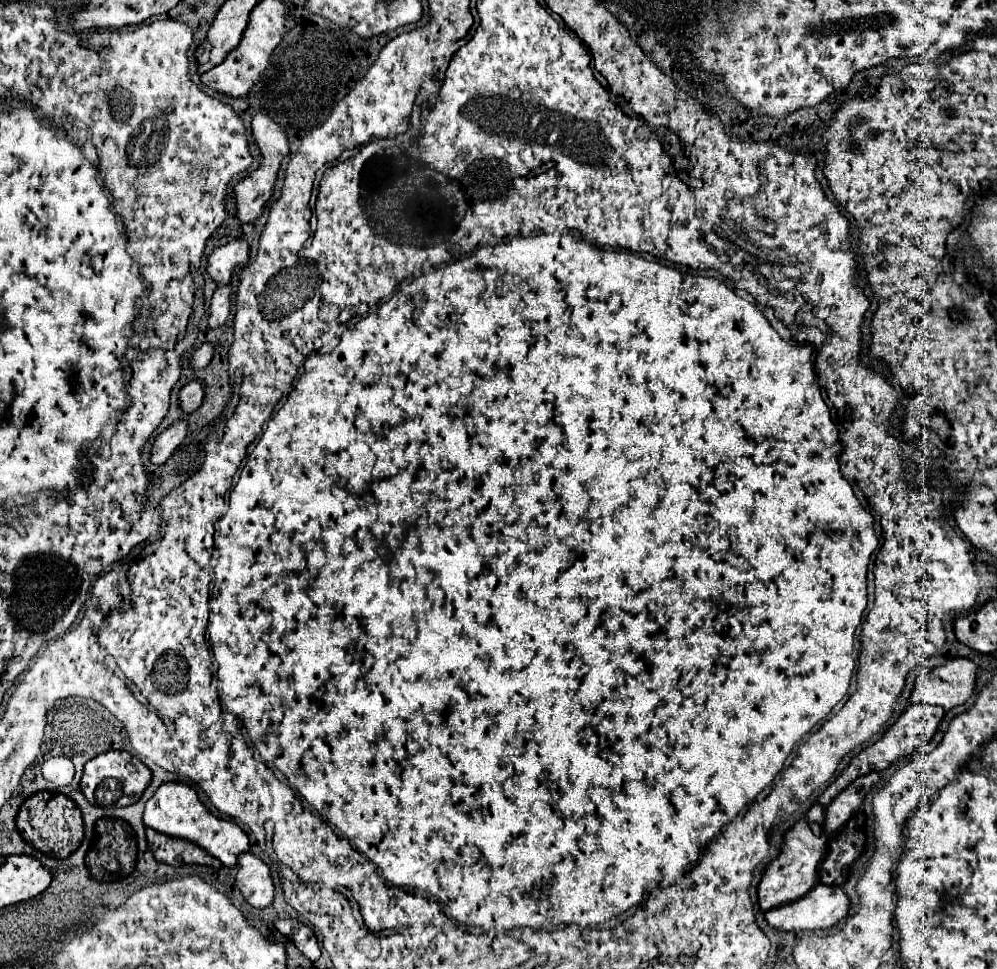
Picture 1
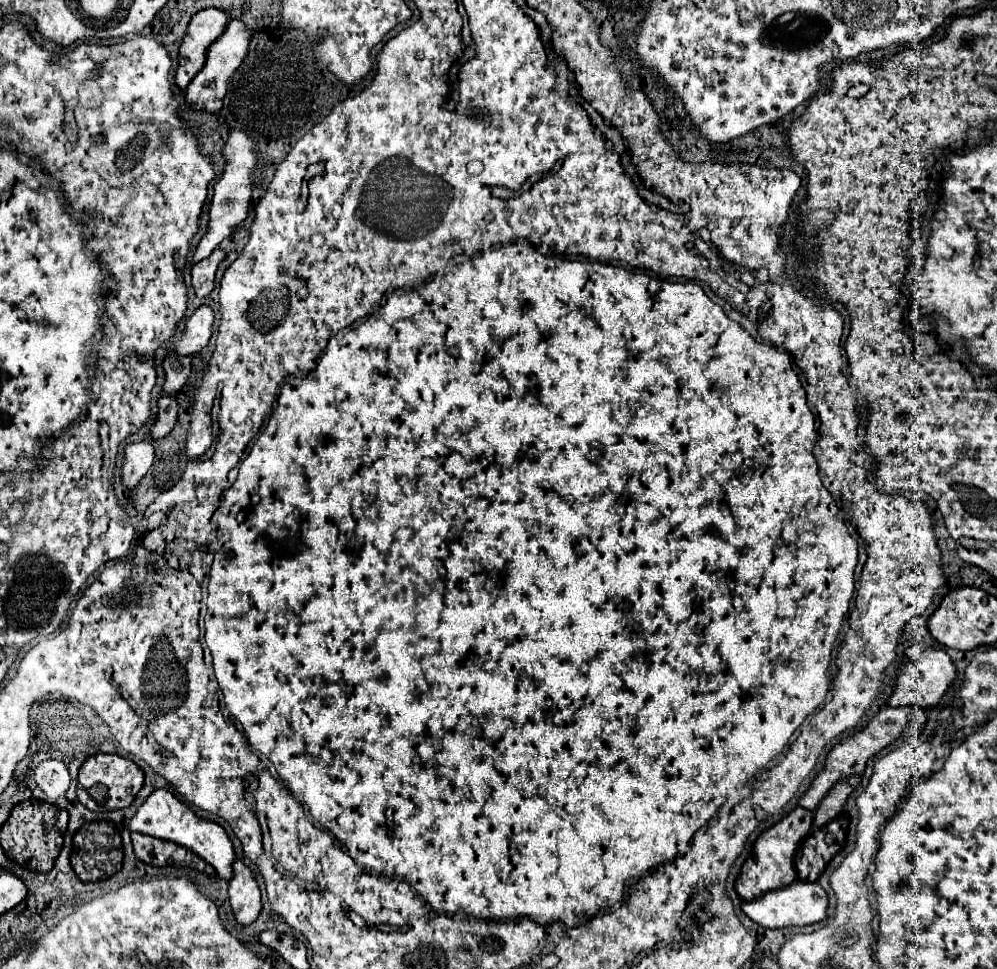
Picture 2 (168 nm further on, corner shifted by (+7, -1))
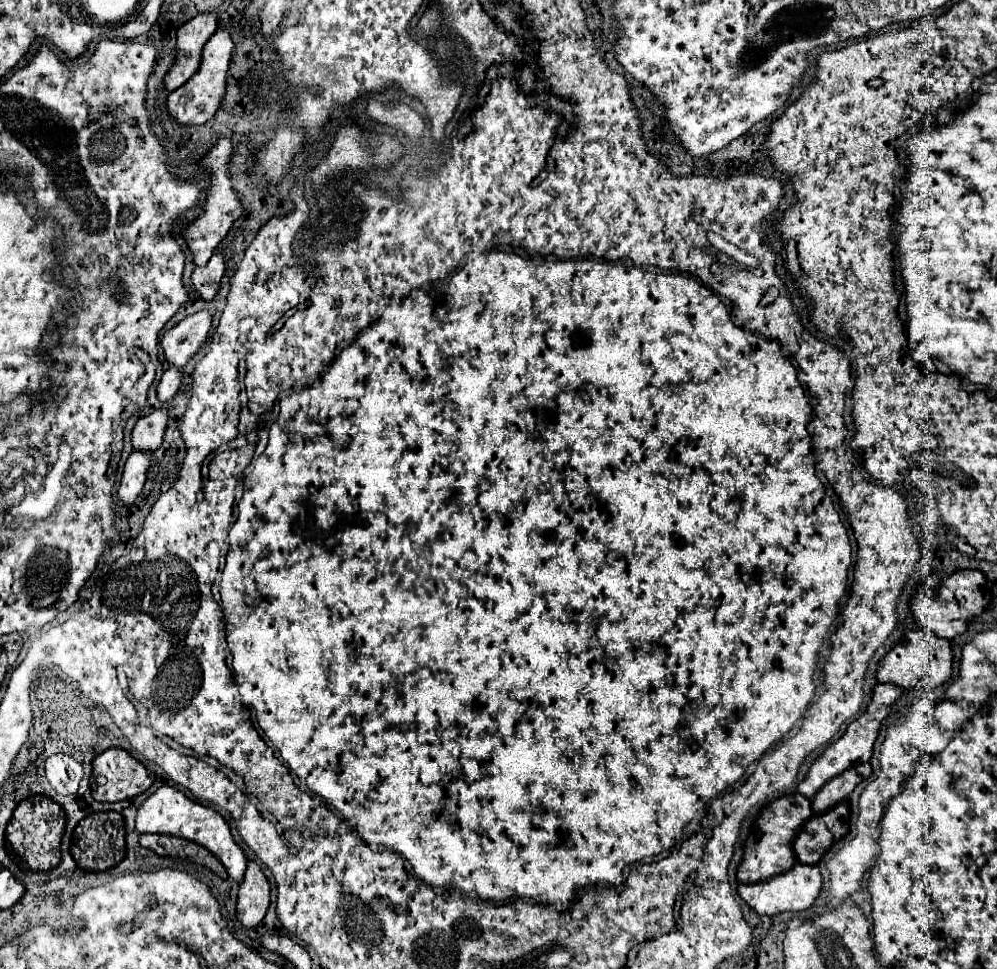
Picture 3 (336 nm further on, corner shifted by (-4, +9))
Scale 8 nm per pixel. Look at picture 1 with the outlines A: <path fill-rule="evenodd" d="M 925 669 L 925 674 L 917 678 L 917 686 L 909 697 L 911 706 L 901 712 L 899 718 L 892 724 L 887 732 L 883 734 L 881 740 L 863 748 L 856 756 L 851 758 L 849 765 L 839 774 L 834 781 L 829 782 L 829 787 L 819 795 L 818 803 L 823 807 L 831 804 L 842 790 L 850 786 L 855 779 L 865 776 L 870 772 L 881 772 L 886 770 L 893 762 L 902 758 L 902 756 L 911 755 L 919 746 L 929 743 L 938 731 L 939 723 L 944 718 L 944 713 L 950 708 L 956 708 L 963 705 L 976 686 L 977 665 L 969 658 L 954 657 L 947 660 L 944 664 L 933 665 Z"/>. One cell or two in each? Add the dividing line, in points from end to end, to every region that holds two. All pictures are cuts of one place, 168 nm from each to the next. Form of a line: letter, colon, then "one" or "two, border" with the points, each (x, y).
A: two, border (911, 703), (931, 703), (939, 705), (945, 710)

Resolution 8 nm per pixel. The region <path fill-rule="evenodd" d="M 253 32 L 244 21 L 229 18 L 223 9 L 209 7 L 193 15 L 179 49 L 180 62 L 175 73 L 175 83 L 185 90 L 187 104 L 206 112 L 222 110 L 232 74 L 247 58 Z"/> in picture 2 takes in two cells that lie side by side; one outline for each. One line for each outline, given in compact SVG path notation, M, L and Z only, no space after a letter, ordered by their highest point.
M209 7L195 13L188 25L178 55L175 83L186 90L190 81L206 64L208 48L223 36L231 18L223 9Z
M237 18L230 20L223 36L220 36L215 41L215 44L208 48L206 64L187 85L185 90L187 104L195 107L196 110L204 110L206 112L219 113L222 110L232 74L237 71L244 59L247 58L253 32L252 29L248 29L244 25L244 21Z

